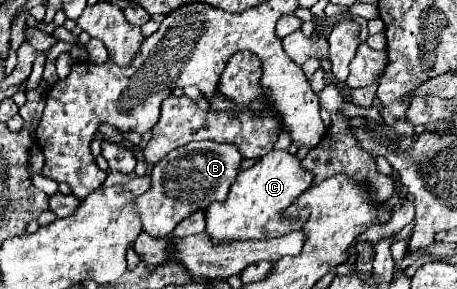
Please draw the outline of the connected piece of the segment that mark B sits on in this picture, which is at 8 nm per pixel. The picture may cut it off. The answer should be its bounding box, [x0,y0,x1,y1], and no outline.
[133,141,243,237]

